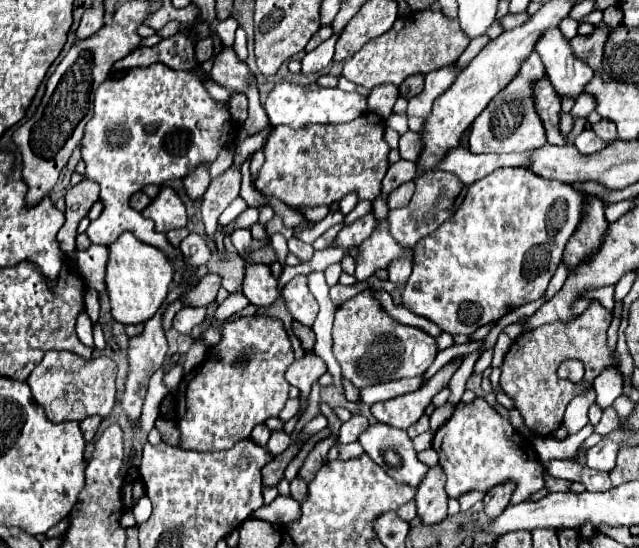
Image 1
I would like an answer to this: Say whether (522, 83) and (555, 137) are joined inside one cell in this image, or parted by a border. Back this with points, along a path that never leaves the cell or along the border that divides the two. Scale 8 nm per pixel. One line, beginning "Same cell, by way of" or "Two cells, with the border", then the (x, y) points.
Two cells, with the border (547, 77), (536, 81), (534, 93), (536, 111), (544, 124), (547, 142)

